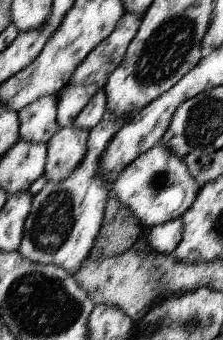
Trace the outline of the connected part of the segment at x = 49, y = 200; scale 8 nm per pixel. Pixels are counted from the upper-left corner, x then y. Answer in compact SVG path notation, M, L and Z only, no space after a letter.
M107 114L92 130L89 131L87 149L82 162L75 171L63 181L47 181L47 185L33 196L28 218L25 222L24 237L22 237L19 253L32 262L38 264L53 264L67 273L74 274L81 264L89 257L96 237L103 225L105 208L112 194L111 183L105 180L101 160L106 152L106 147L113 141L114 135L122 129L128 119L115 118Z

